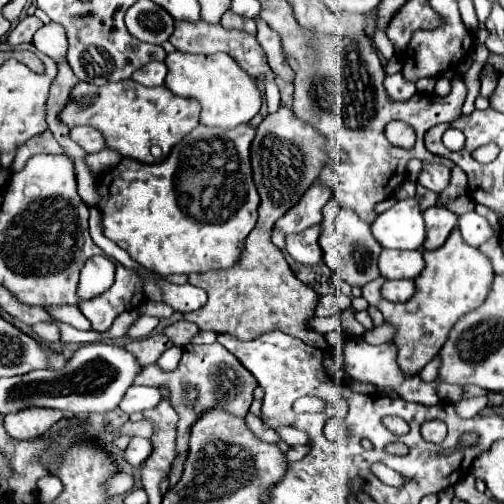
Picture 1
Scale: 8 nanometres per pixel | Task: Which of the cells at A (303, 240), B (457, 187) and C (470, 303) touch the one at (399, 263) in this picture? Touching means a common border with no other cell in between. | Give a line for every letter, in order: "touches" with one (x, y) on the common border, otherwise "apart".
A: apart
B: apart
C: touches (422, 268)

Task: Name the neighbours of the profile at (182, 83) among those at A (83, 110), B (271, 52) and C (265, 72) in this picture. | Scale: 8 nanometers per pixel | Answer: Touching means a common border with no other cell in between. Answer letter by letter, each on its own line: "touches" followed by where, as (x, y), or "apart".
A: touches (186, 97)
B: apart
C: touches (220, 52)

